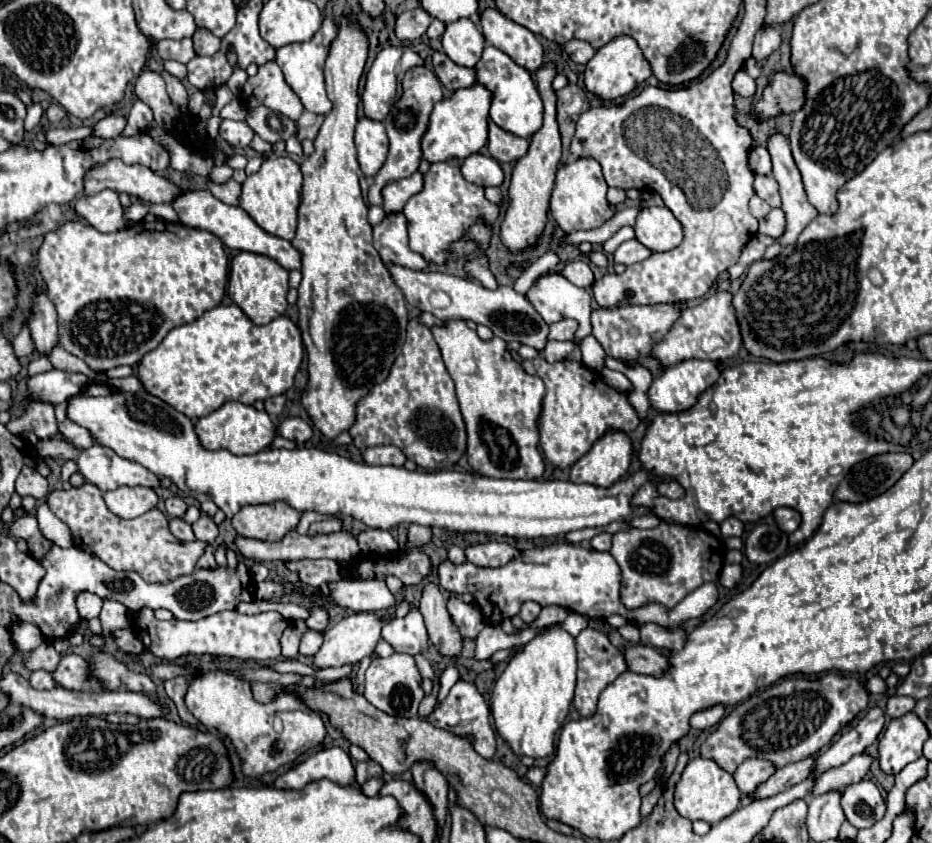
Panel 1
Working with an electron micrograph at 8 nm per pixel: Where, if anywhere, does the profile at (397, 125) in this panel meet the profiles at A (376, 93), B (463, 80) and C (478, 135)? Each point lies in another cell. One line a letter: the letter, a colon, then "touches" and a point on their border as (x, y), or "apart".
A: touches (391, 106)
B: touches (436, 76)
C: touches (427, 128)

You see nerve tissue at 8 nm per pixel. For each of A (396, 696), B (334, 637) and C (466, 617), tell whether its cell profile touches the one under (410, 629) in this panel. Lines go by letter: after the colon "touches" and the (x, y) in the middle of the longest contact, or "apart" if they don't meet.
A: touches (405, 653)
B: touches (381, 628)
C: apart

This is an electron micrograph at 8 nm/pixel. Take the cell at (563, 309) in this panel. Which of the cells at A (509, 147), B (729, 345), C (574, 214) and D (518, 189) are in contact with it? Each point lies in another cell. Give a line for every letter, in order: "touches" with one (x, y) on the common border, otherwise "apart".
A: apart
B: apart
C: apart
D: apart

